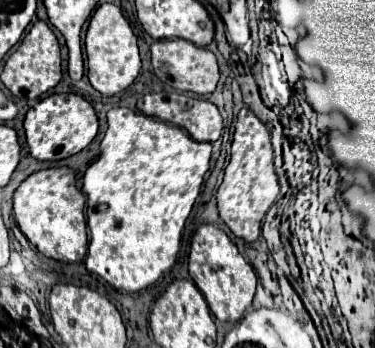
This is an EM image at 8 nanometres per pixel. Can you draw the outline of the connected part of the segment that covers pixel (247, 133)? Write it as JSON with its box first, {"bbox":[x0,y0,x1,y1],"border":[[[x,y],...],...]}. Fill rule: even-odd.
{"bbox":[216,108,280,242],"border":[[[242,108],[238,112],[232,156],[224,172],[226,172],[224,180],[216,194],[220,218],[238,238],[244,238],[246,242],[254,242],[260,236],[262,220],[268,208],[278,198],[280,186],[274,172],[274,150],[270,142],[270,130],[262,120],[256,118],[256,114],[250,108]]]}

